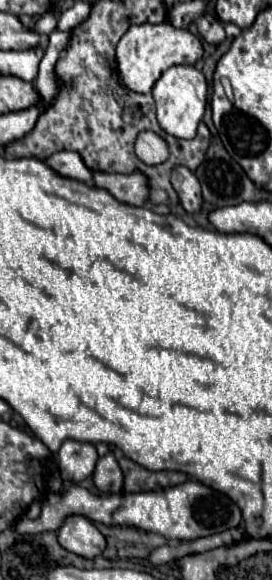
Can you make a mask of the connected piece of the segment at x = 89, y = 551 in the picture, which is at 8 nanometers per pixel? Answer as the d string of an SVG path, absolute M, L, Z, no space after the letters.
M79 514L65 518L61 528L57 530L57 540L65 550L85 558L95 558L105 548L105 536L89 518Z

